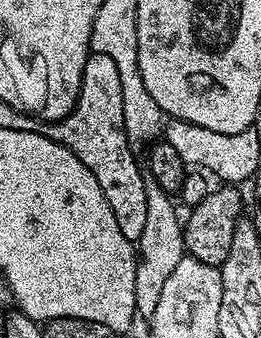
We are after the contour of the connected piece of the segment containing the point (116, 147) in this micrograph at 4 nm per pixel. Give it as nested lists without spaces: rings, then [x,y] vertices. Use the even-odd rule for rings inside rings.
[[[92,53],[85,63],[85,76],[81,92],[73,112],[65,119],[44,124],[43,134],[51,141],[62,143],[99,181],[104,206],[111,214],[112,222],[123,233],[123,237],[137,240],[143,237],[143,224],[147,222],[146,176],[137,168],[125,126],[123,125],[123,87],[119,85],[119,69],[107,53]]]

